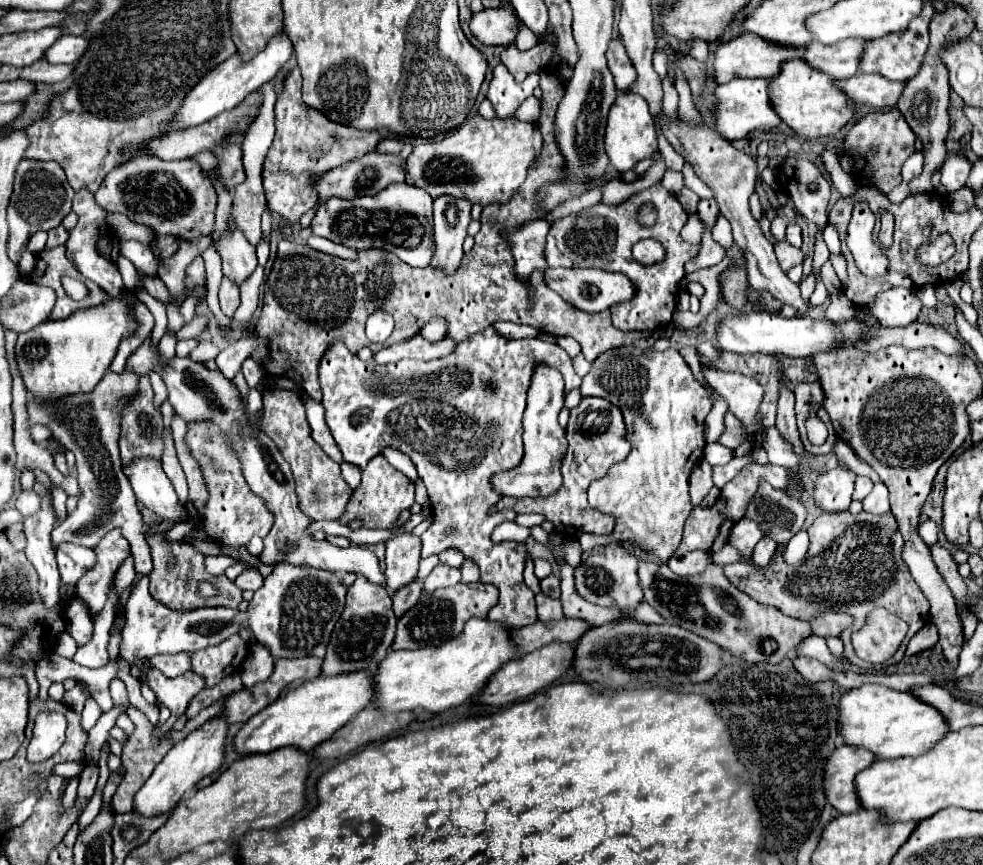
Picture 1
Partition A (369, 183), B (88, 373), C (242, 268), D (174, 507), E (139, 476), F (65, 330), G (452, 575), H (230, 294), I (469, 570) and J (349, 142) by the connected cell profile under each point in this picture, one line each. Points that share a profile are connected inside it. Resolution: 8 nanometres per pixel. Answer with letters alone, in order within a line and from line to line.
A
B F
C
D E
G
H
I
J

